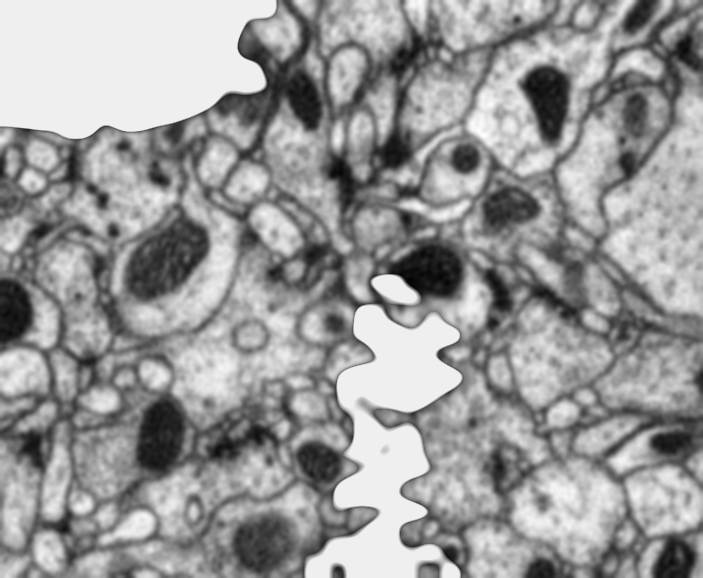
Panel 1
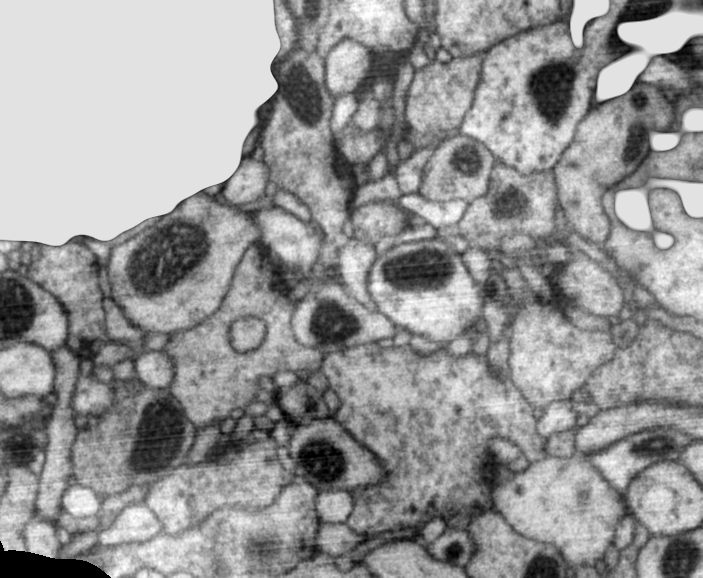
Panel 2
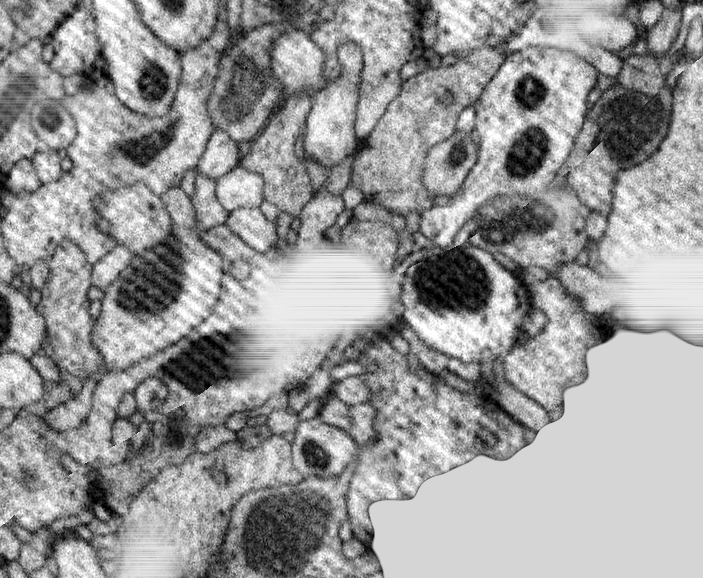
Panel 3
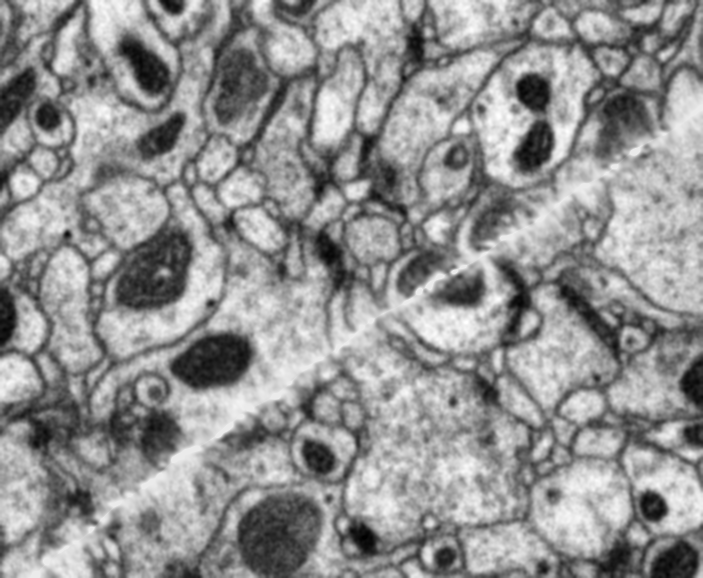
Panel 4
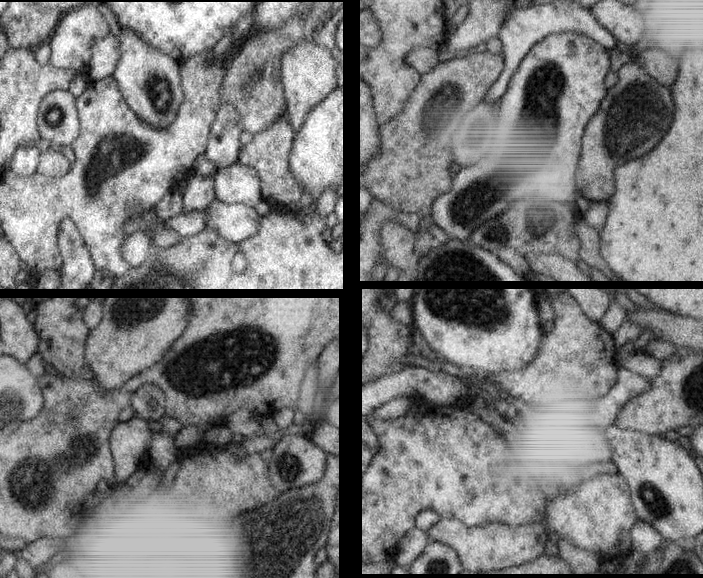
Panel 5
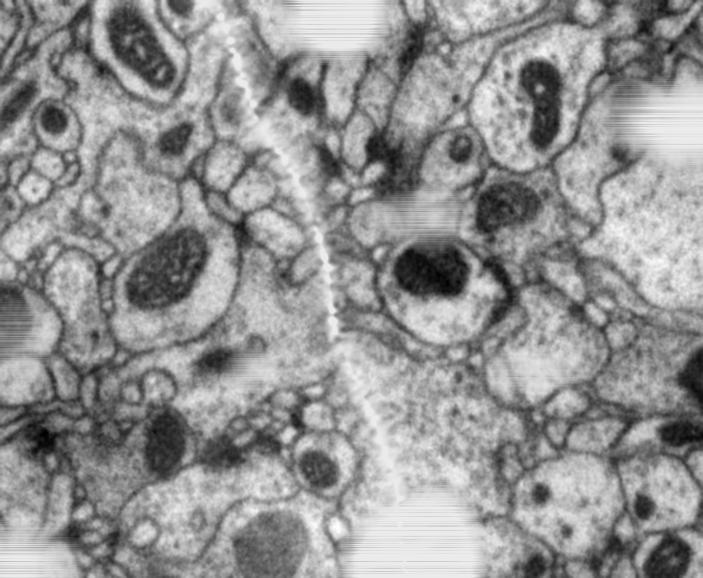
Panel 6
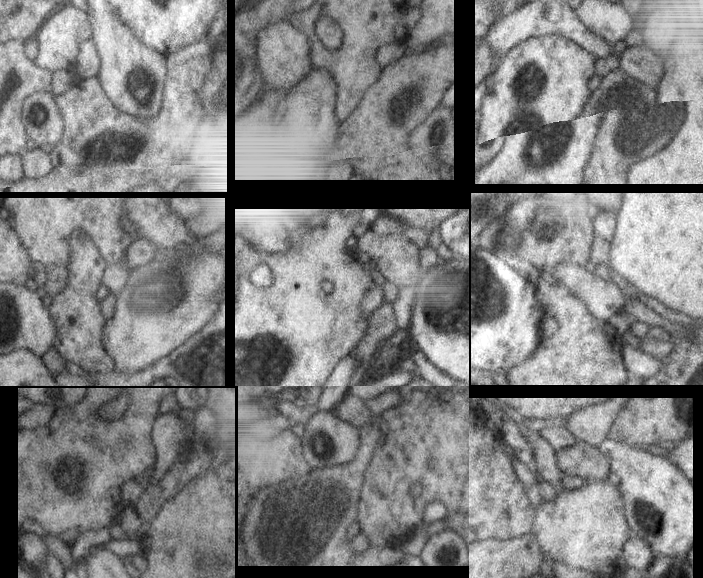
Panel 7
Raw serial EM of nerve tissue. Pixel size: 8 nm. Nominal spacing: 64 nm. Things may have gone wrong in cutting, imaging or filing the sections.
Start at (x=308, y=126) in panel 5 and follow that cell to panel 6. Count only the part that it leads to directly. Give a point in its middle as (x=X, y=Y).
(x=348, y=65)

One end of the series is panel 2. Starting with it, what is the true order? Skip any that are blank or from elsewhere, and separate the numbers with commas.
2, 1, 6, 4, 3, 7, 5

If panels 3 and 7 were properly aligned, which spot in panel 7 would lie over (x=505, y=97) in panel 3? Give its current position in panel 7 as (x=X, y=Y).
(x=505, y=84)

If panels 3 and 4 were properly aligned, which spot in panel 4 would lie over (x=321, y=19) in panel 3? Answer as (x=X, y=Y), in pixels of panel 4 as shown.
(x=322, y=18)

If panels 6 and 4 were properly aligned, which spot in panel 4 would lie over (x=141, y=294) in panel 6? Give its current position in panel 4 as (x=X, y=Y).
(x=131, y=292)

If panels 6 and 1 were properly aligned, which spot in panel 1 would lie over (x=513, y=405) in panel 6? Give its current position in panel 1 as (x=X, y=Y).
(x=516, y=412)

